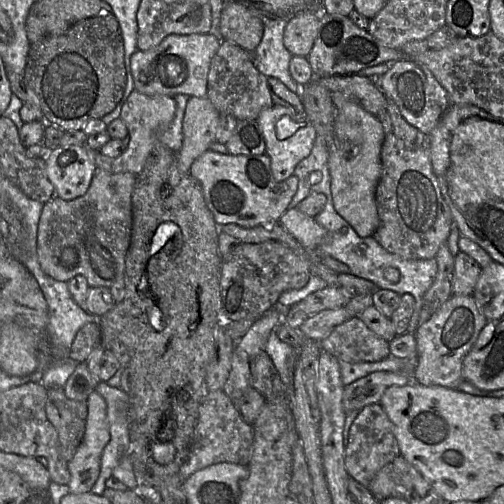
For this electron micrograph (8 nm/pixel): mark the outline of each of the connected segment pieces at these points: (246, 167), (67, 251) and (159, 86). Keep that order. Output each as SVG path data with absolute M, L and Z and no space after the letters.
M208 150L193 162L190 174L201 185L217 225L236 224L245 228L279 223L299 185L295 174L282 182L276 181L267 154L223 155Z
M96 169L89 189L83 196L69 201L57 196L43 205L38 225L37 254L46 275L63 282L80 275L86 278L89 287L107 288L111 288L117 279L124 279L132 233L132 194L136 179L137 176L130 172L112 174Z
M211 33L171 34L152 49L135 51L130 58L134 89L148 96L174 97L177 94L185 94L189 97L206 97L211 61L221 43L221 39Z

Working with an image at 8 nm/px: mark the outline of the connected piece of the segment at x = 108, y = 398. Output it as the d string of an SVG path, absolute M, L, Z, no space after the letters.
M99 381L95 386L107 405L107 422L110 440L104 447L100 465L115 468L129 446L130 438L130 397L120 388L111 387L106 381Z

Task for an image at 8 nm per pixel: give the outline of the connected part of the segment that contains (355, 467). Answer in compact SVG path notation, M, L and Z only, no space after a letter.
M380 402L363 407L349 429L345 447L345 467L350 477L368 487L376 473L398 455L400 449L393 425Z

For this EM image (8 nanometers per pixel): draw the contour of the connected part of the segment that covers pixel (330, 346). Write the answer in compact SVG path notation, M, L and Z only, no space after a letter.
M359 316L338 325L320 342L326 351L346 362L377 362L388 357L390 344L374 333Z

